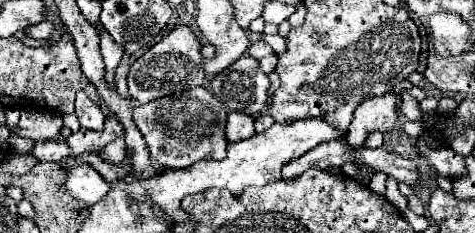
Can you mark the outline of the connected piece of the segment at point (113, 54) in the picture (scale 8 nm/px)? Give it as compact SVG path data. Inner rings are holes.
M99 24L95 26L99 38L101 38L101 54L103 54L103 60L105 60L105 80L109 82L111 88L115 88L115 82L113 82L113 72L121 60L121 56L125 54L123 46L121 44L115 44L115 40L111 40L111 36L105 32L105 28Z

